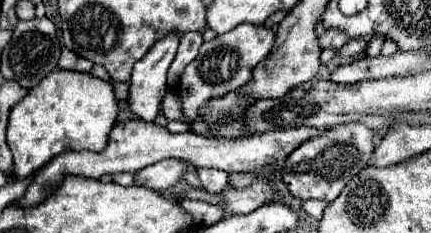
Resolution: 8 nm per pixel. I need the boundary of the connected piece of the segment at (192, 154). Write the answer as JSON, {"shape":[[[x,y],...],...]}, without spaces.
{"shape":[[[130,119],[130,121],[122,121],[116,123],[112,133],[110,133],[110,141],[108,147],[104,151],[70,151],[70,153],[62,153],[62,157],[54,157],[44,169],[40,169],[32,181],[32,185],[28,187],[26,195],[18,201],[20,205],[36,205],[44,199],[46,195],[46,187],[54,187],[56,181],[60,181],[66,173],[72,175],[84,175],[84,177],[92,177],[92,179],[100,179],[104,173],[136,173],[152,163],[158,163],[162,159],[184,159],[184,161],[194,161],[194,167],[216,167],[222,171],[256,171],[262,169],[264,165],[272,165],[272,163],[280,163],[284,161],[298,145],[302,145],[304,141],[312,139],[312,137],[320,137],[328,133],[328,129],[316,129],[316,127],[294,127],[294,129],[278,129],[278,131],[270,131],[270,133],[260,133],[260,135],[250,135],[250,137],[236,137],[236,139],[228,139],[228,137],[206,137],[206,135],[198,135],[194,131],[186,131],[186,133],[170,133],[166,127],[156,125],[156,123],[148,123],[148,121],[140,121],[140,119]]]}

